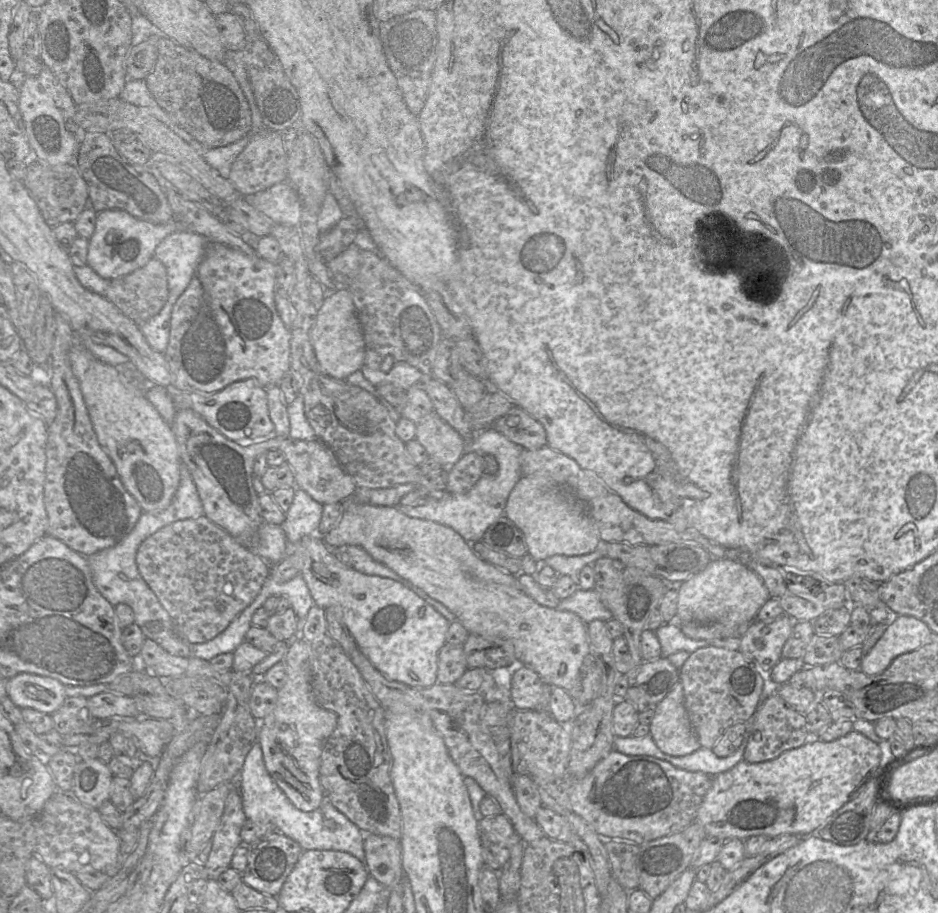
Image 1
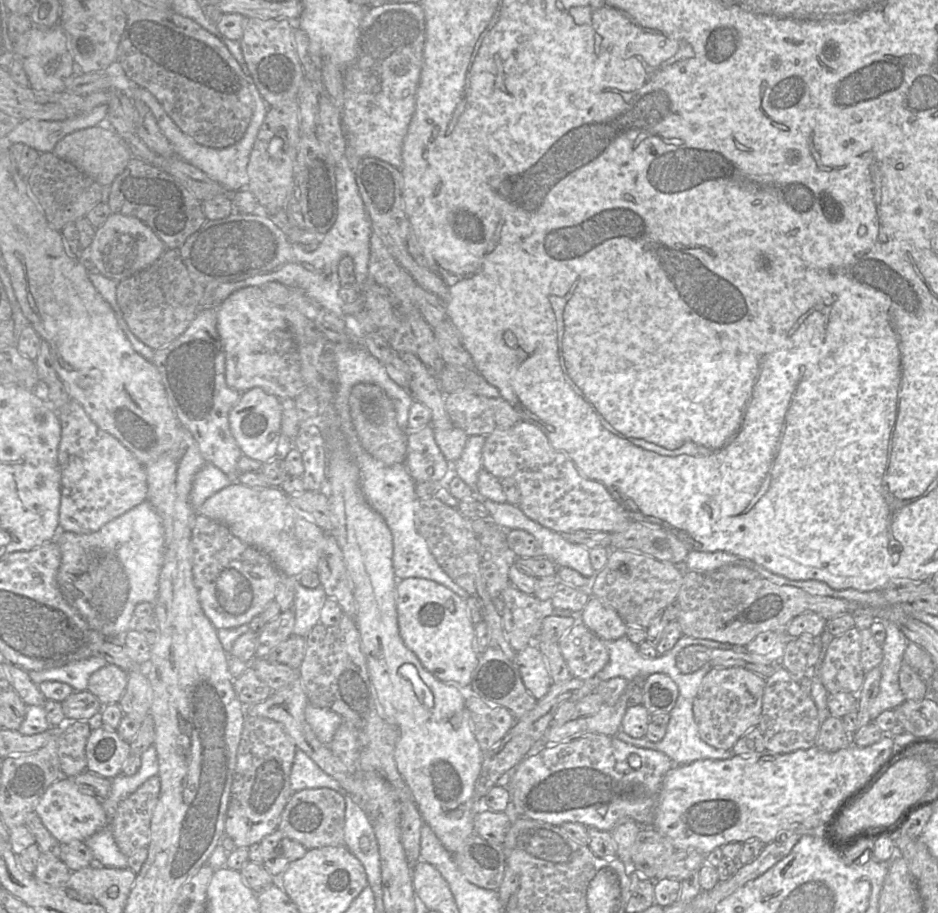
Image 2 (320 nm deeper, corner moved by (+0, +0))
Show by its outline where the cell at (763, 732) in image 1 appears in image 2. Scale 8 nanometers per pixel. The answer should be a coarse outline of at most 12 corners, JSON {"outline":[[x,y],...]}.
{"outline":[[781,663],[757,725],[765,750],[816,745],[822,719]]}

